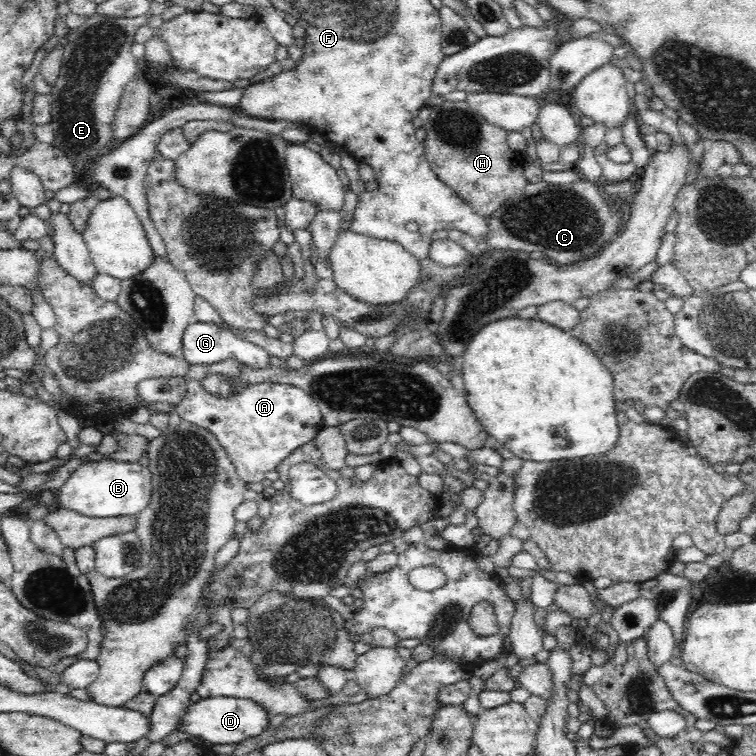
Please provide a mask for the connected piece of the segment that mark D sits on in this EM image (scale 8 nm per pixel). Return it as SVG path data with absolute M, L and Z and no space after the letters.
M216 697L200 698L186 708L186 714L180 720L176 731L188 732L192 736L215 744L238 744L247 738L257 737L268 732L268 724L272 716L261 703L249 698Z

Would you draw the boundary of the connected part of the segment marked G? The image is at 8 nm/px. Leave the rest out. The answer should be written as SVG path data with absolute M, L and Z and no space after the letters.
M192 321L182 336L182 358L192 366L204 364L216 364L218 362L233 359L254 369L266 369L270 365L270 355L261 346L248 342L244 338L240 338L228 329L222 329L216 323L203 323L201 321Z

